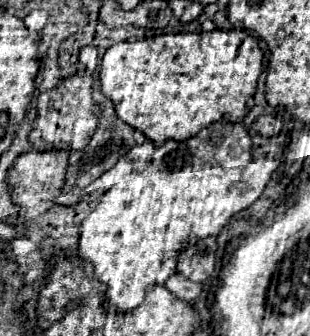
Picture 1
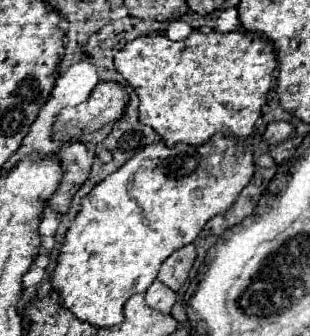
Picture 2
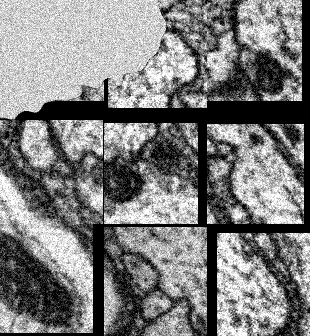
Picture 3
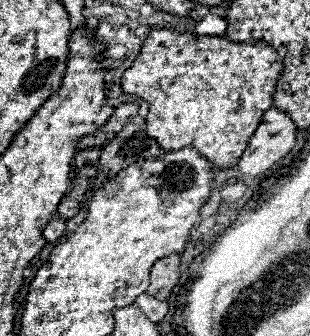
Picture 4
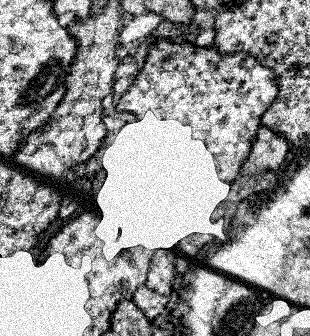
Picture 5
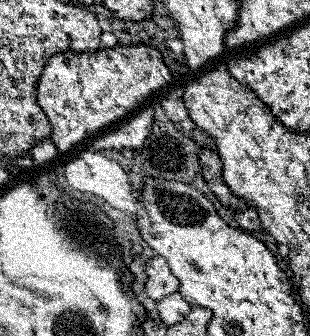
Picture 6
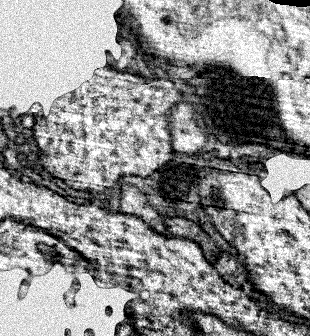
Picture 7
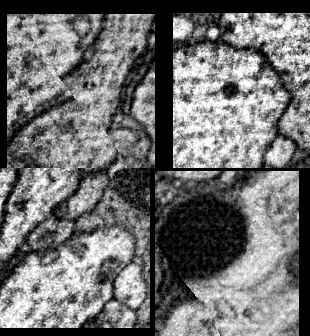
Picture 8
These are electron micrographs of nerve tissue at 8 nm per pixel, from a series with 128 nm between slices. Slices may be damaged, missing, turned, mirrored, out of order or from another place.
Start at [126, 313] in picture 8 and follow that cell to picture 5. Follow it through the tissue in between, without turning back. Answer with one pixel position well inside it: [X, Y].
[151, 304]

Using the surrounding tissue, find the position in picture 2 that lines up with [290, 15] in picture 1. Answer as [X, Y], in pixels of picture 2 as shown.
[306, 12]

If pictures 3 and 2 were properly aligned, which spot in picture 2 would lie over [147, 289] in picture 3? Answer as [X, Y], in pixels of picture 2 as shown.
[162, 287]

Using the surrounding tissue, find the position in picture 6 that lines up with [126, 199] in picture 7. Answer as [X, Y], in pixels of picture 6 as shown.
[175, 109]

